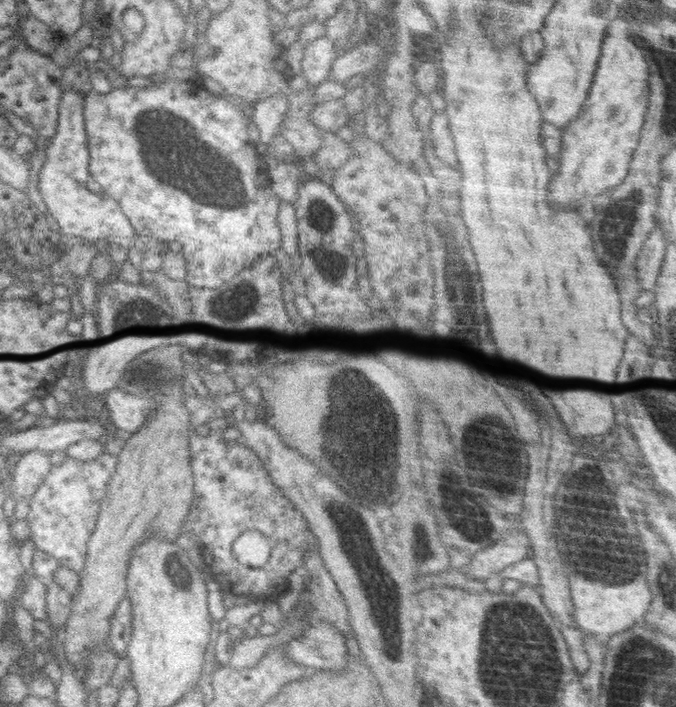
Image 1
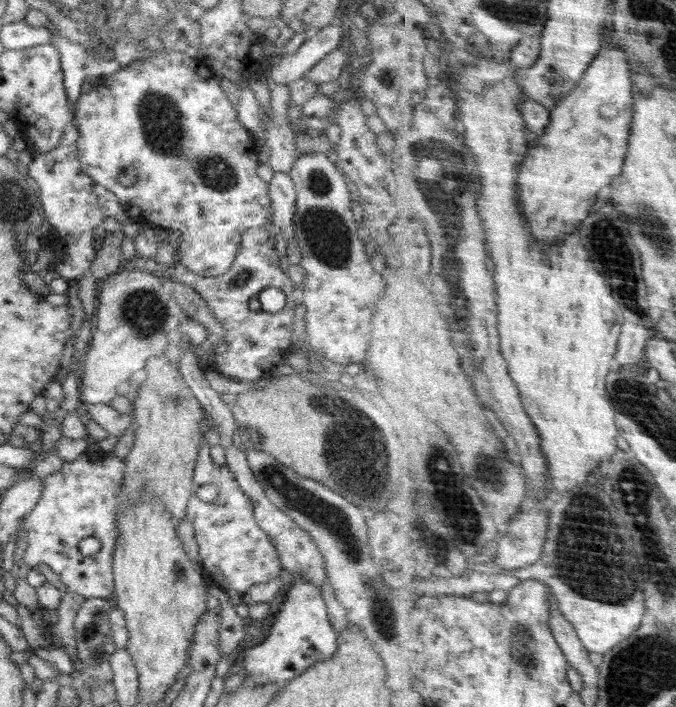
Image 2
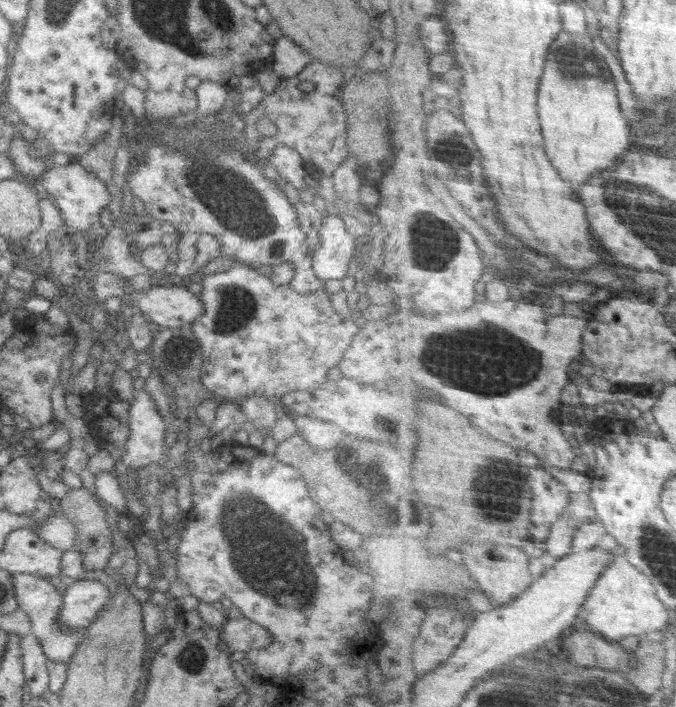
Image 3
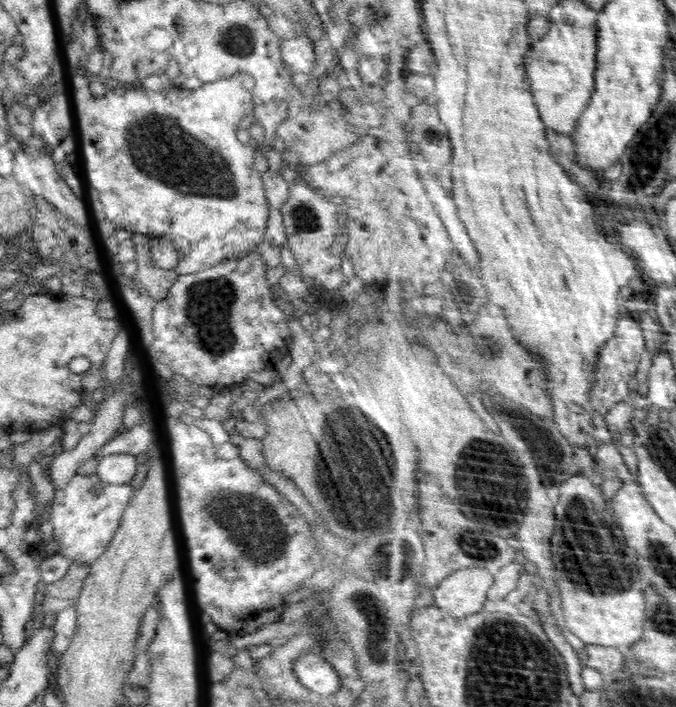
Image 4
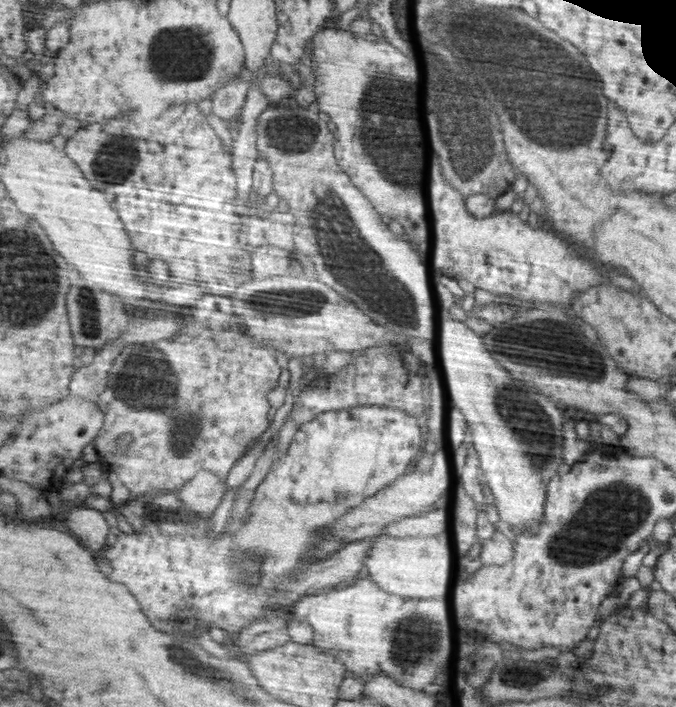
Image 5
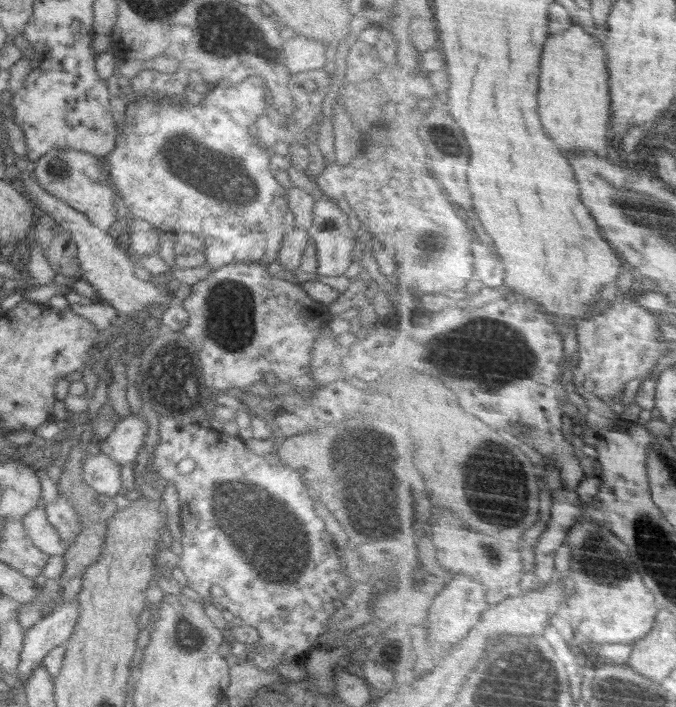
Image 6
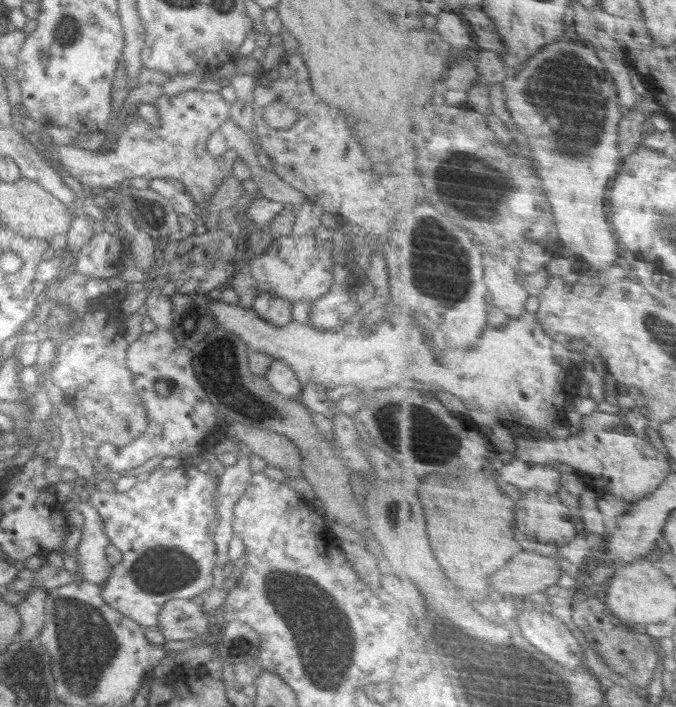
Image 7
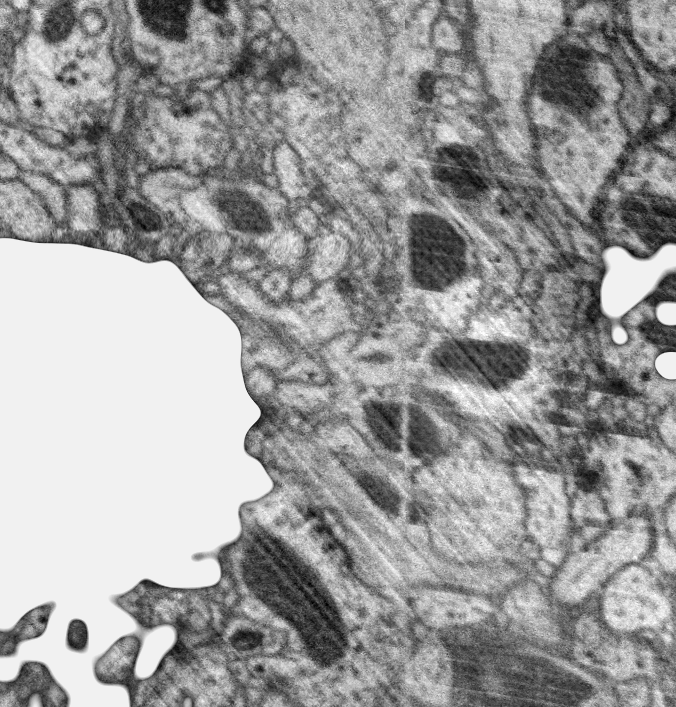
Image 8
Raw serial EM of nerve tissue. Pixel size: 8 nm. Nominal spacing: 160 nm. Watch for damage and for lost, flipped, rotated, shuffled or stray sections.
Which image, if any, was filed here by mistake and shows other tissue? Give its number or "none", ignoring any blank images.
5

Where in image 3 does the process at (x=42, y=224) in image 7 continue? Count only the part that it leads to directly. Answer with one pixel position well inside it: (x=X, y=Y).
(x=12, y=207)

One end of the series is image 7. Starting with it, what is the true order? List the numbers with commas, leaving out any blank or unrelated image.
7, 8, 3, 6, 4, 1, 2

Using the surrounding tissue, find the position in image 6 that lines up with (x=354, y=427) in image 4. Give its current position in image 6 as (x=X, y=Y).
(x=361, y=426)

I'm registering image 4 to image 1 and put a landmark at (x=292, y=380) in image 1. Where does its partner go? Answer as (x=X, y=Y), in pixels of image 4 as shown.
(x=280, y=408)

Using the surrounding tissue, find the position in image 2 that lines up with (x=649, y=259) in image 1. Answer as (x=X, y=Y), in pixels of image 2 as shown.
(x=649, y=247)

